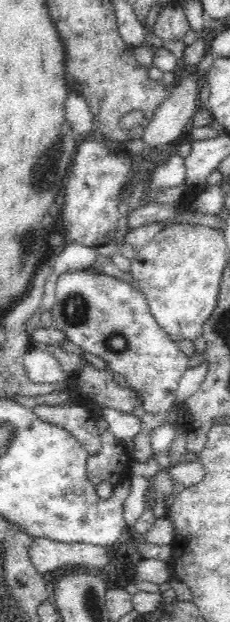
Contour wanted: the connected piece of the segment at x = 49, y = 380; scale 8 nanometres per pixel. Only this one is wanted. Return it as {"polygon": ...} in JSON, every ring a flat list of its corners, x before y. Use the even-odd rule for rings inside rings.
{"polygon":[[36,345,23,355,22,362,27,376,39,385,55,385,67,376,55,355]]}

